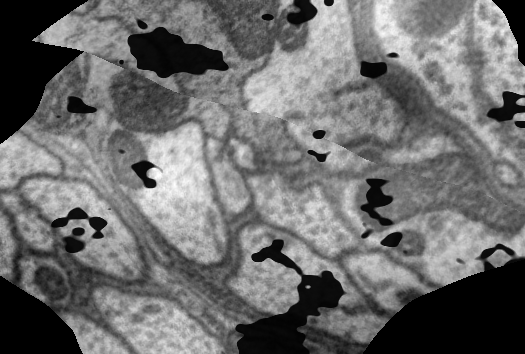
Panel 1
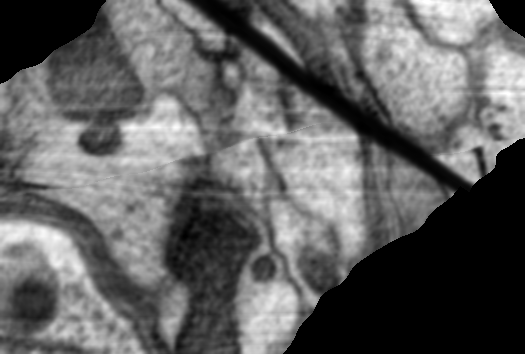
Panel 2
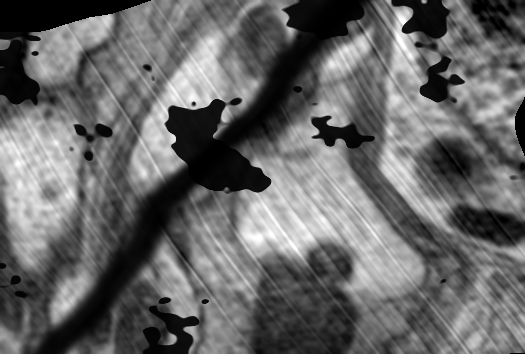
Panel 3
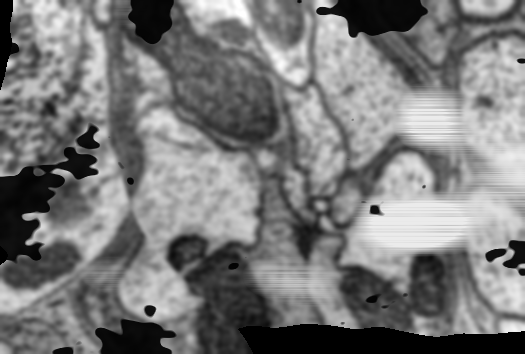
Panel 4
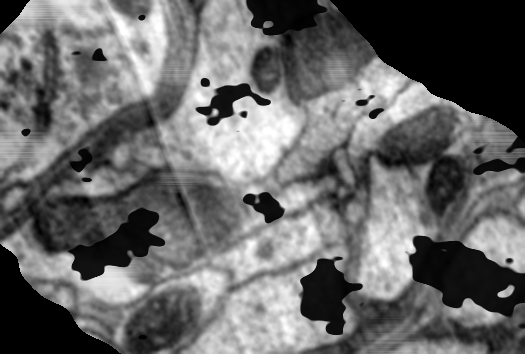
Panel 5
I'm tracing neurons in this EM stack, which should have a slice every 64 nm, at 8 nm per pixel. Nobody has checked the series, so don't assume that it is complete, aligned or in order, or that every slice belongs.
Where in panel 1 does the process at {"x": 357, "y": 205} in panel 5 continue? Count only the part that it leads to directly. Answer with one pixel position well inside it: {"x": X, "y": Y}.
{"x": 230, "y": 191}

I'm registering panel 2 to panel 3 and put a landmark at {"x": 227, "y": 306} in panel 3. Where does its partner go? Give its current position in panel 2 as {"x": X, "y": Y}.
{"x": 146, "y": 31}

